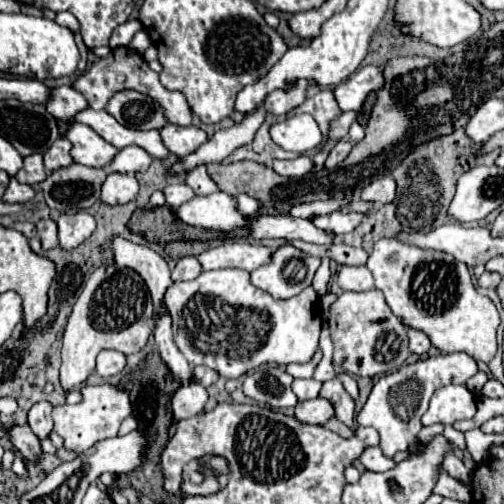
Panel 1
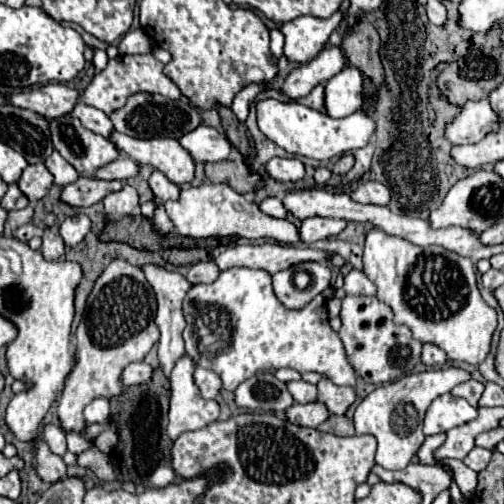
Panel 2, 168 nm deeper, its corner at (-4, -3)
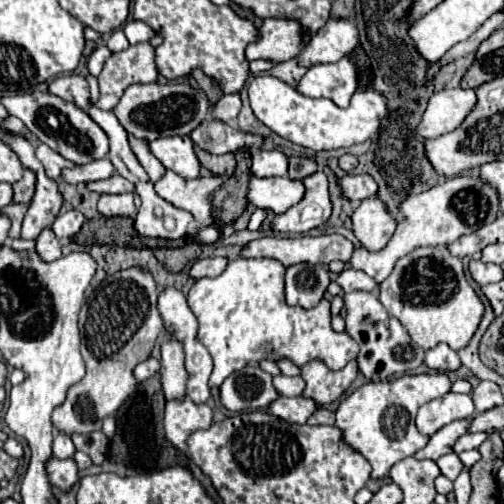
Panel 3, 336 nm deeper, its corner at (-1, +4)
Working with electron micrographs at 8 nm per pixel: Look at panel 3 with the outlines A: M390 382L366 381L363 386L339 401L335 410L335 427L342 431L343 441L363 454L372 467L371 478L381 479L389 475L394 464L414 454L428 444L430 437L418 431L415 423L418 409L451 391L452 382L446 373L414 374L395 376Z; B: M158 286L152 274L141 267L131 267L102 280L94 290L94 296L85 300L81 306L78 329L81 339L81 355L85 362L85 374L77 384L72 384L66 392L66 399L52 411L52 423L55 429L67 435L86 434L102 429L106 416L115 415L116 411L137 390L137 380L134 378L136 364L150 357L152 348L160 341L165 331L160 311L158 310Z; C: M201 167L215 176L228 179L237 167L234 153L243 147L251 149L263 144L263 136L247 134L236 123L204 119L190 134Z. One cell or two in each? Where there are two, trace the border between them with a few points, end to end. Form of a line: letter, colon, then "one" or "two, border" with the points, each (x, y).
A: one
B: one
C: two, border (195, 146), (198, 145), (202, 149), (216, 154), (233, 153)

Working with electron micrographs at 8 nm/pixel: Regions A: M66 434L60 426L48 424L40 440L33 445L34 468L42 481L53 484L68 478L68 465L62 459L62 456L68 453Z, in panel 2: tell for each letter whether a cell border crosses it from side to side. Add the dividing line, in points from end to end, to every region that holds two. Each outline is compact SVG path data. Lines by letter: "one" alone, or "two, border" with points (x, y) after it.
A: two, border (41, 436), (48, 448), (61, 456)

